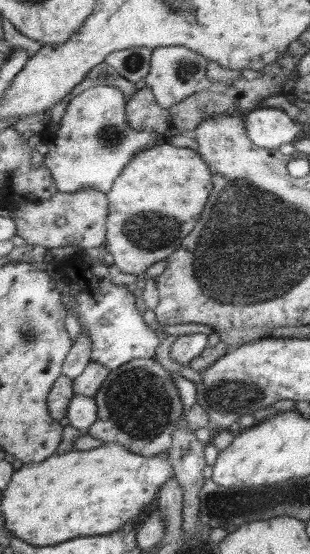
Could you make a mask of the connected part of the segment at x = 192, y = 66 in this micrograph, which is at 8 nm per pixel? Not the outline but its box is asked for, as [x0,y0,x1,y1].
[143,46,207,110]

